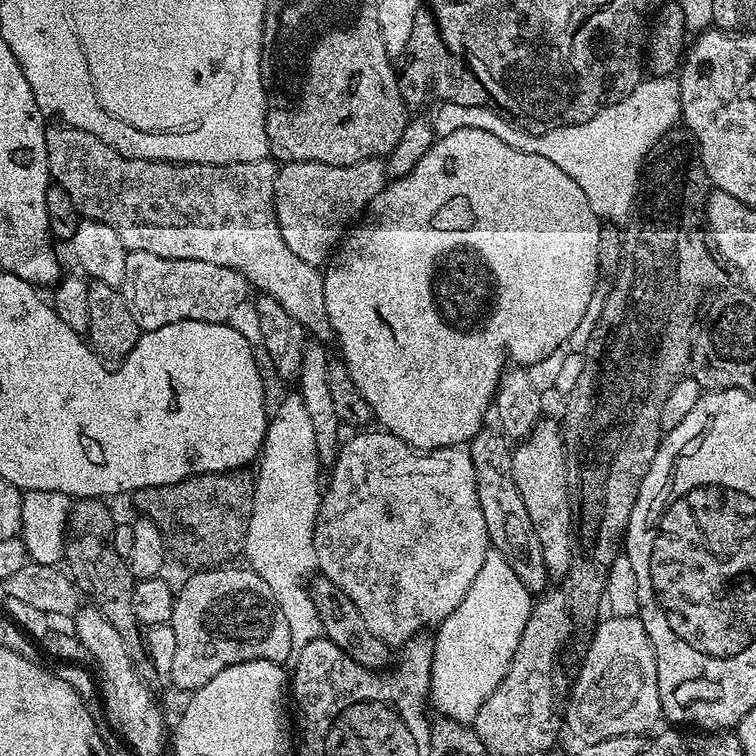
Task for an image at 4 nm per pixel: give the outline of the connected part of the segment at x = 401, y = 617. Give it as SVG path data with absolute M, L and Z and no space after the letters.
M360 430L352 437L345 439L341 443L340 450L336 454L336 463L331 465L330 472L332 477L329 478L328 484L323 489L320 498L320 509L318 510L318 518L314 526L314 550L316 551L316 567L326 578L330 578L330 582L334 582L334 586L338 586L342 590L342 594L346 594L346 598L350 598L350 602L354 602L354 606L358 606L358 610L362 613L362 619L366 621L366 626L370 626L370 630L374 633L374 638L382 638L382 642L389 646L402 646L406 641L412 640L415 636L421 635L428 627L439 625L450 614L454 614L454 610L462 602L462 598L466 598L466 594L470 590L470 586L474 582L474 578L478 578L478 570L482 570L482 566L486 562L486 558L490 554L490 545L488 543L488 531L486 530L486 518L482 514L482 506L478 502L478 490L476 489L476 475L474 474L474 462L470 458L467 447L457 446L455 448L436 448L432 452L420 452L417 449L409 448L406 442L399 440L397 436L383 430Z

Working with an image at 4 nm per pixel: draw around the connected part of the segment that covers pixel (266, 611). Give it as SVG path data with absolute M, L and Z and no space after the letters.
M221 566L193 571L192 577L175 593L176 601L170 621L174 630L175 653L174 666L170 673L172 684L181 688L184 694L191 694L196 689L206 686L214 674L226 670L226 666L234 666L251 660L269 660L278 665L294 652L290 622L286 622L286 614L278 606L270 586L262 582L262 578L251 568L241 566Z

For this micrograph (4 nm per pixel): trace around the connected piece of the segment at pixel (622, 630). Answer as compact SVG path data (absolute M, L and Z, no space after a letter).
M609 615L607 619L601 619L595 625L596 633L588 644L584 665L572 684L568 709L562 712L566 732L568 728L569 734L580 740L576 742L581 745L602 742L618 734L644 736L662 720L658 698L658 662L654 646L646 634L646 626L639 616Z

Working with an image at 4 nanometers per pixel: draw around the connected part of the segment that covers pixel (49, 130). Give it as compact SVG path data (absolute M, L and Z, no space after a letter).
M60 122L53 123L53 125L53 128L51 125L44 129L46 154L48 155L48 174L55 184L62 186L62 190L66 190L66 194L70 194L70 202L74 202L76 211L80 213L83 219L106 222L106 226L110 226L110 230L114 230L114 234L118 234L118 238L122 238L124 247L129 252L158 254L158 258L211 262L214 266L226 266L230 270L240 272L257 293L270 296L279 302L286 310L286 314L290 314L290 318L294 318L302 325L305 333L312 335L313 332L316 335L313 337L320 342L328 342L328 340L333 339L330 318L326 314L326 306L324 305L323 271L317 265L302 262L302 258L298 258L295 247L289 242L289 239L287 242L284 238L285 229L276 220L276 174L278 164L275 159L255 160L253 164L172 164L169 160L139 160L138 158L126 158L122 154L118 154L118 150L106 146L106 142L102 142L102 138L94 138L94 134L86 134L86 130L70 128Z

